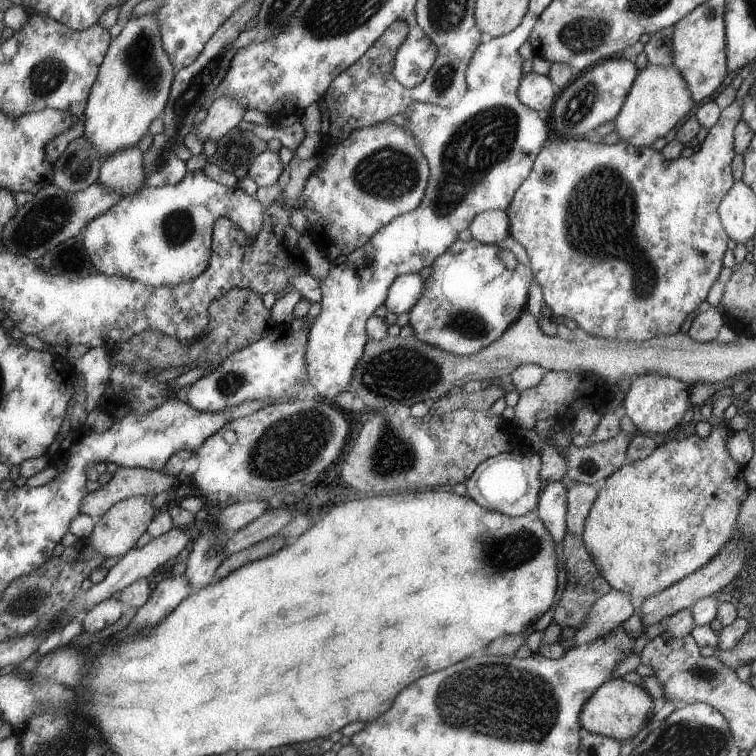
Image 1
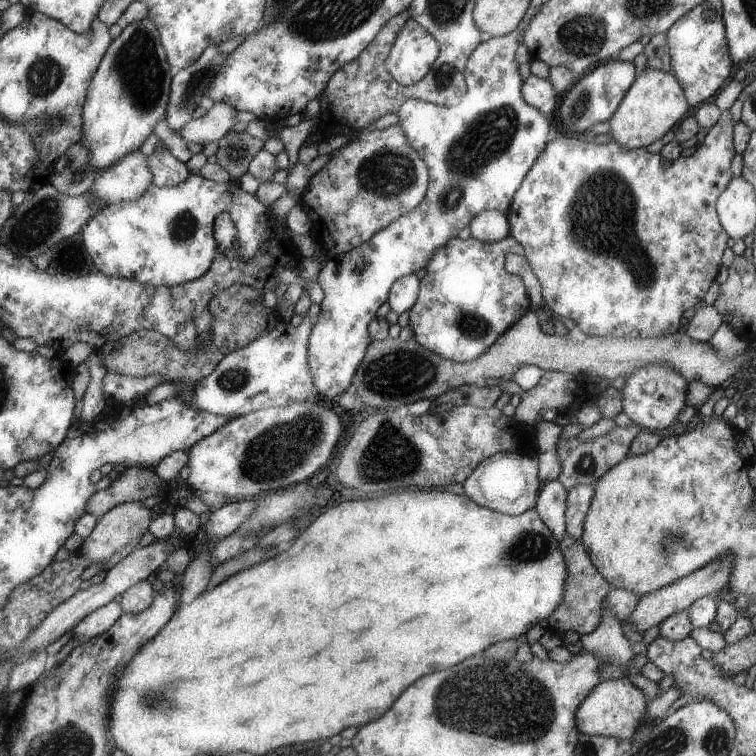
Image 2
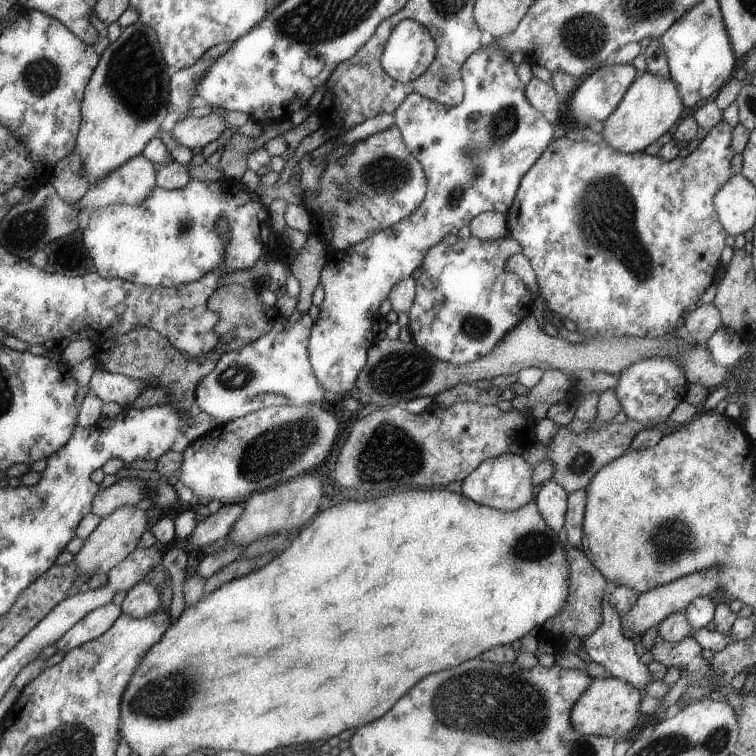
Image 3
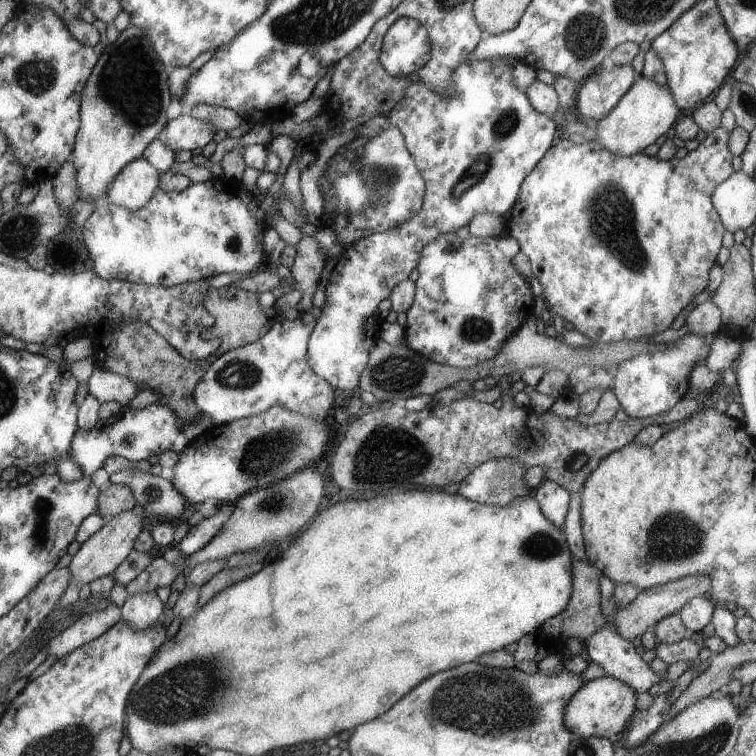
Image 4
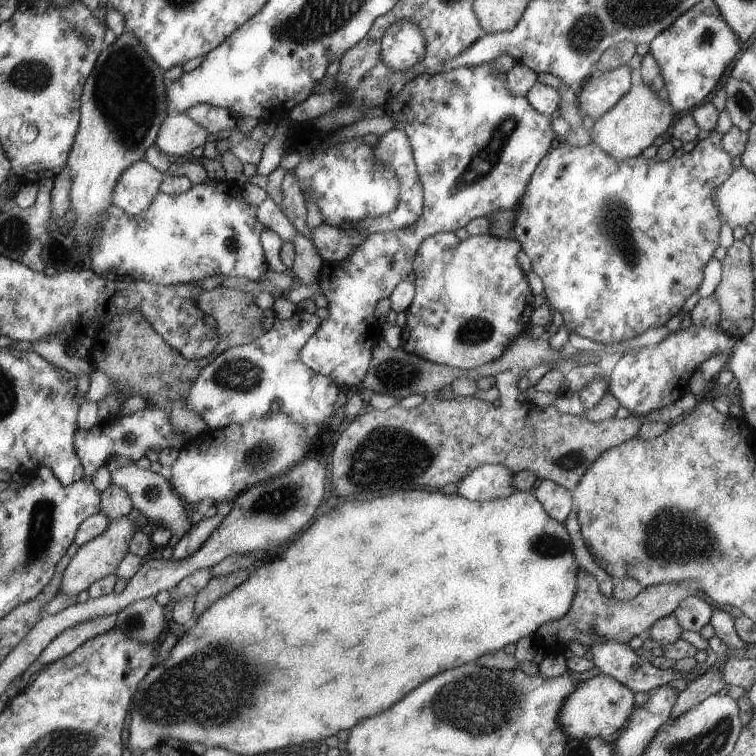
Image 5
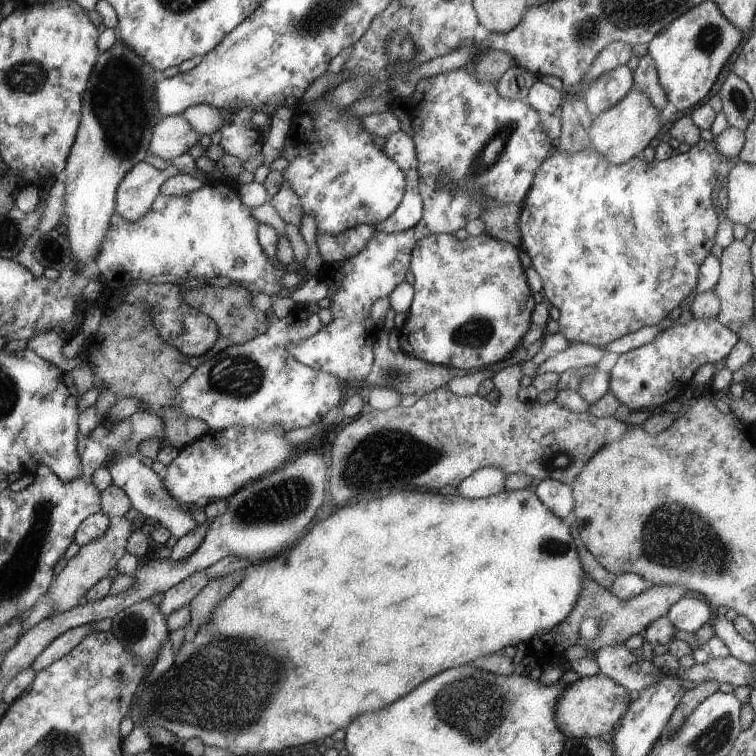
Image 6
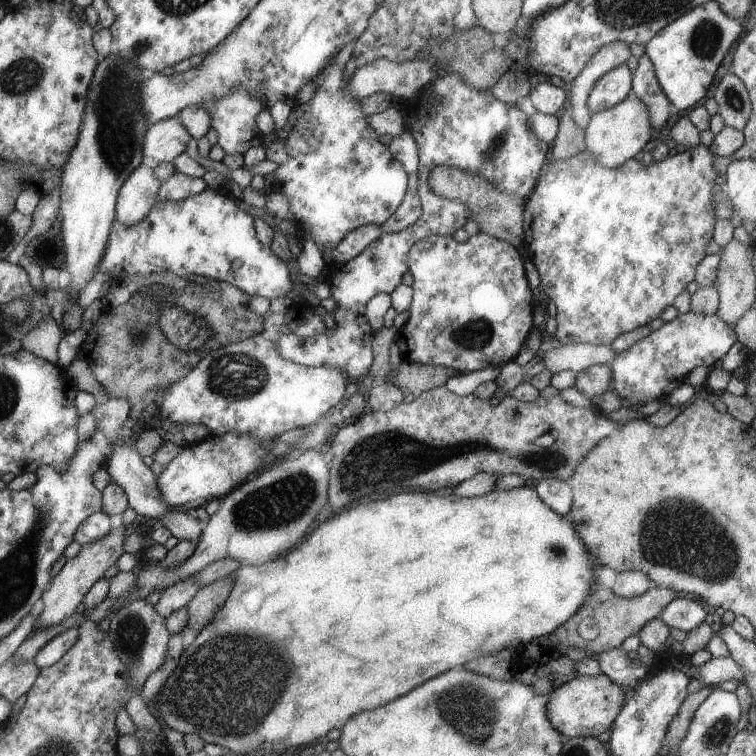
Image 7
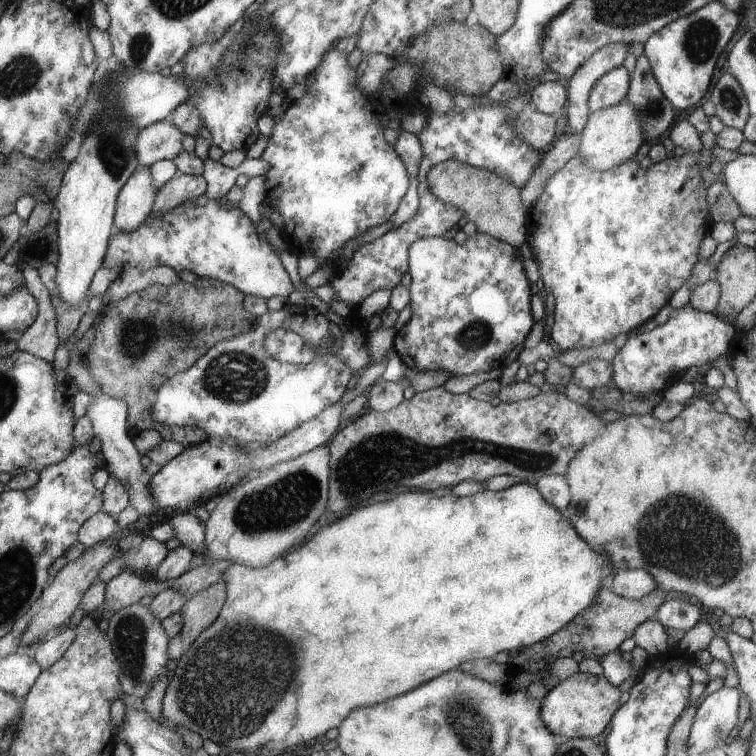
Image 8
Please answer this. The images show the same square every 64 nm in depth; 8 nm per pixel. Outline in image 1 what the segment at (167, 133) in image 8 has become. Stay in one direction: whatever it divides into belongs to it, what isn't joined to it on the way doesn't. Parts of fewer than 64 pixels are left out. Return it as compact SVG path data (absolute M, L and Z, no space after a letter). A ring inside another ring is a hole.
M223 95L213 101L202 124L192 128L192 134L202 143L207 140L220 140L237 127L246 114L246 108L242 108L242 104L238 104L238 100L230 96Z

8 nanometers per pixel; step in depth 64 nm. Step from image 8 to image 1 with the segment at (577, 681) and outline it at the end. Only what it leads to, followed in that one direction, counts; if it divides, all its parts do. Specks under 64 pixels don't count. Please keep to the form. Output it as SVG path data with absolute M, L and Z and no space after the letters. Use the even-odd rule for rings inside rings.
M612 679L603 684L588 700L583 707L581 722L583 729L588 732L625 743L630 742L630 738L634 738L644 728L650 712L652 712L652 698L644 687L634 686L634 683L626 680Z

